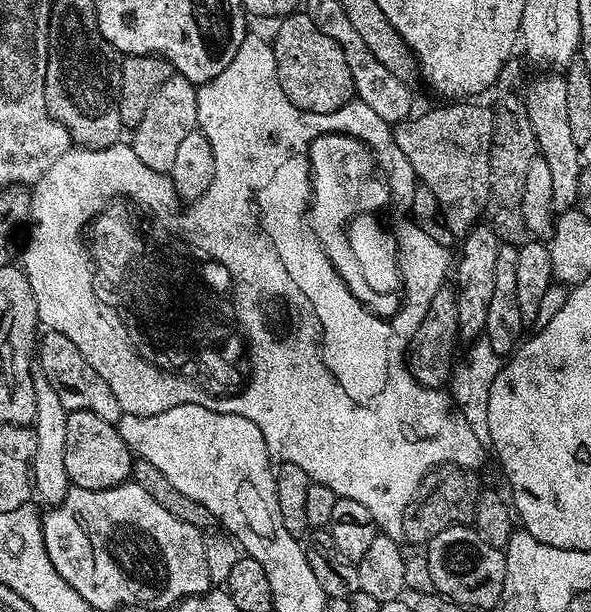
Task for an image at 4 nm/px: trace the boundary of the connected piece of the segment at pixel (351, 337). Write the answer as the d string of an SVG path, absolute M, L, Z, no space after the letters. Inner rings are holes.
M254 32L247 33L244 44L240 44L240 52L236 52L236 56L232 58L232 64L228 64L228 68L224 68L224 72L220 72L220 76L216 76L216 80L201 83L197 87L198 91L198 120L197 129L205 134L206 139L212 144L214 149L214 177L212 184L207 191L203 191L203 195L196 196L194 199L182 201L178 192L172 192L172 188L168 188L168 194L164 192L166 188L162 186L162 190L154 190L154 194L164 194L166 202L162 202L162 196L154 196L154 206L150 202L144 202L128 192L118 192L118 144L105 146L103 150L87 150L85 148L72 148L64 156L60 156L60 160L56 160L56 164L52 164L52 168L48 168L48 172L44 172L44 176L38 182L33 183L32 193L30 196L30 217L28 219L30 226L30 235L26 238L26 247L22 250L21 269L26 271L26 279L30 282L30 287L34 293L36 300L36 308L38 309L38 321L43 327L55 330L56 332L64 332L64 336L68 336L68 340L72 340L72 344L76 344L76 348L80 348L80 352L84 352L84 360L88 360L88 364L92 364L92 368L96 368L96 372L100 372L100 376L104 376L104 384L108 384L108 388L112 388L112 392L116 396L116 400L120 400L120 408L123 414L135 414L143 418L144 416L152 416L156 412L167 410L171 406L179 406L180 404L197 404L202 408L212 406L216 412L228 412L229 414L239 414L248 420L252 420L252 424L256 424L256 428L260 428L260 432L264 432L264 440L266 441L266 449L270 451L275 459L291 462L300 468L304 468L304 472L308 472L308 476L315 482L324 484L328 488L332 488L332 492L336 492L340 498L351 498L352 500L360 500L360 504L364 504L364 508L368 508L368 512L372 512L374 522L379 526L381 533L386 533L390 537L401 537L403 535L403 516L407 510L408 504L415 495L416 488L423 480L428 471L444 463L456 463L457 466L463 466L466 469L479 469L479 465L486 460L486 450L478 450L478 447L484 444L483 440L489 439L488 432L488 392L492 392L492 380L496 380L496 376L502 371L504 362L499 354L494 351L492 344L488 344L485 340L478 340L473 343L474 346L466 354L466 359L462 363L459 361L453 367L452 377L448 383L448 390L454 393L454 402L458 405L458 410L454 407L452 399L446 395L445 389L433 390L427 386L421 386L415 378L413 378L407 369L408 346L405 341L390 342L390 325L389 321L378 317L375 311L362 305L362 301L354 295L346 287L346 281L342 279L338 270L330 263L330 255L325 254L322 250L318 239L314 237L311 227L308 225L308 207L312 202L312 193L309 190L309 184L312 181L312 171L306 166L306 154L310 147L306 138L310 138L310 122L306 122L306 126L302 126L302 122L298 122L298 118L294 118L294 110L290 110L290 106L286 106L286 101L282 98L282 92L279 89L280 80L277 78L277 69L275 67L275 57L272 56L269 47L270 41L266 38L265 33ZM154 386L158 390L166 390L166 395L162 400L154 401Z

